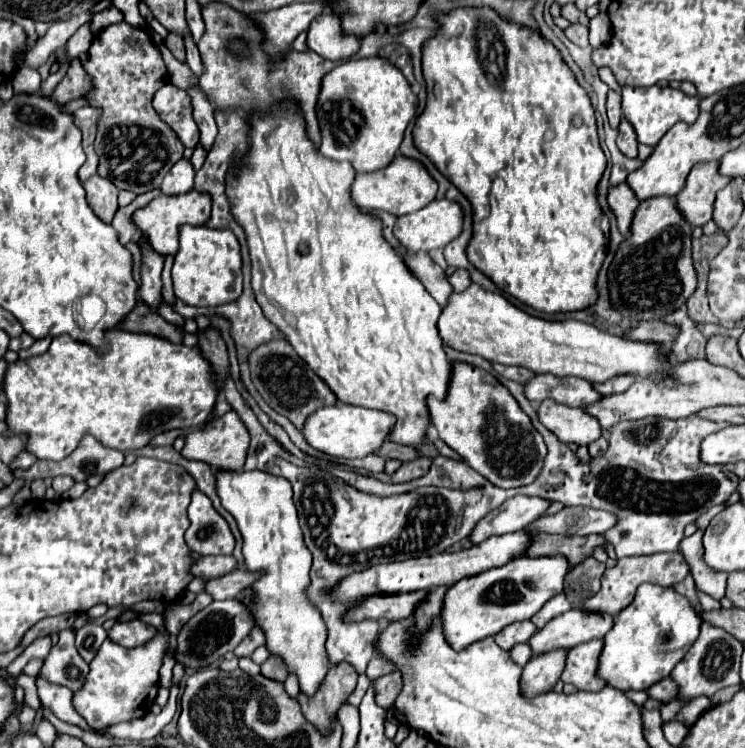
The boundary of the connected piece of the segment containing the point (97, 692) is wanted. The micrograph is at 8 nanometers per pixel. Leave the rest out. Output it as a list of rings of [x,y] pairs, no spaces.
[[[158,634],[152,642],[140,648],[124,648],[106,638],[90,662],[90,672],[80,690],[74,692],[74,708],[86,720],[90,730],[102,730],[118,722],[142,718],[148,714],[158,692],[158,670],[168,642]]]

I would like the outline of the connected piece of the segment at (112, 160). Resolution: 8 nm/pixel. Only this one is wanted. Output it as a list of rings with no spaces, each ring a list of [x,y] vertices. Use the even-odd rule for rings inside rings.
[[[118,22],[118,24],[110,24],[108,28],[104,28],[94,36],[88,54],[90,58],[88,62],[84,62],[84,68],[92,76],[92,84],[94,84],[94,90],[88,94],[88,100],[92,106],[98,106],[104,110],[102,122],[98,124],[98,136],[94,142],[96,152],[100,156],[98,174],[102,178],[108,178],[120,190],[132,190],[134,194],[160,188],[166,172],[182,158],[184,144],[152,108],[152,96],[170,78],[158,46],[154,44],[154,40],[146,30],[134,28],[126,22]]]

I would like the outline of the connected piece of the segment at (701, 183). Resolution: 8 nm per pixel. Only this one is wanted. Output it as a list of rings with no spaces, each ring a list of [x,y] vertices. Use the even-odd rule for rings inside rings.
[[[718,162],[696,164],[686,180],[684,190],[676,196],[676,208],[690,226],[704,226],[712,218],[716,194],[728,182],[728,178],[718,174]]]

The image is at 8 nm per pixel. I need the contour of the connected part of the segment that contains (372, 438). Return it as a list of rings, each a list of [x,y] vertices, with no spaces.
[[[338,402],[334,406],[324,406],[322,410],[316,410],[314,414],[310,414],[302,432],[308,444],[320,452],[326,452],[338,458],[364,458],[368,454],[374,454],[388,440],[394,428],[394,422],[396,418],[382,410],[370,410],[370,408]]]

